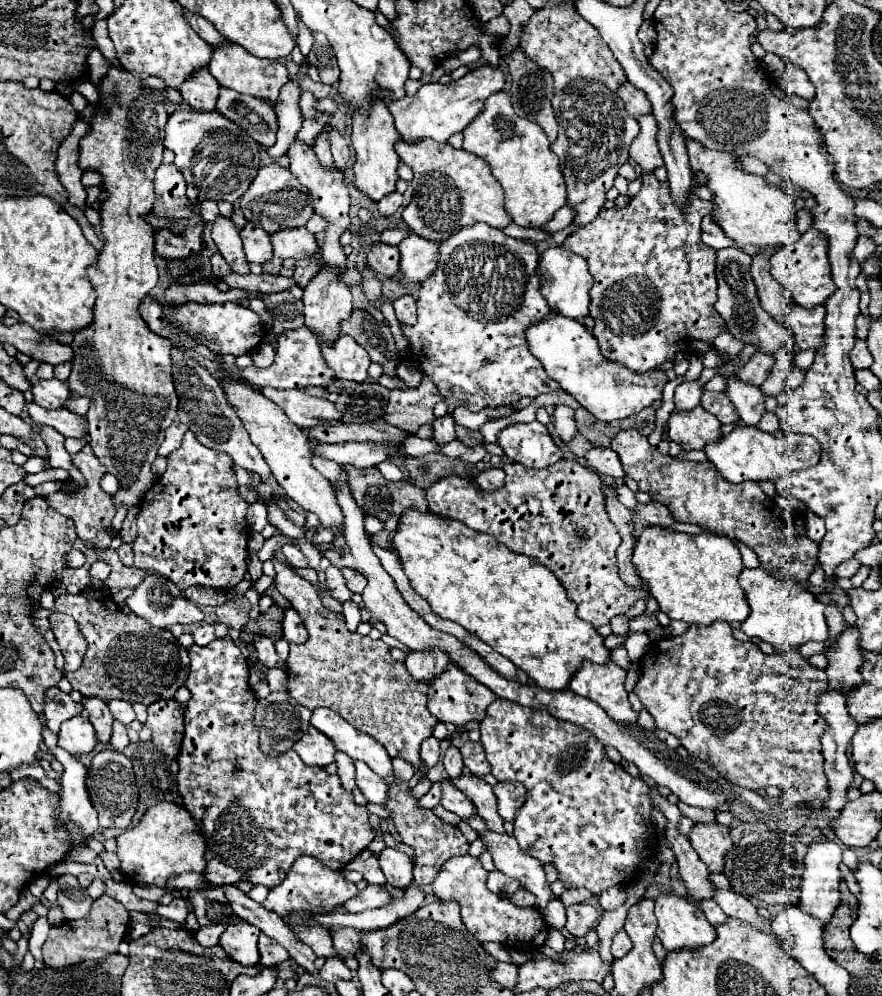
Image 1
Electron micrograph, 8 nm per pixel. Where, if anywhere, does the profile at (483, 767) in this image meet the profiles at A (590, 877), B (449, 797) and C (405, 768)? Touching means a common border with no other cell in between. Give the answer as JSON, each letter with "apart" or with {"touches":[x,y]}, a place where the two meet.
{"A":{"touches":[486,756]},"B":"apart","C":"apart"}

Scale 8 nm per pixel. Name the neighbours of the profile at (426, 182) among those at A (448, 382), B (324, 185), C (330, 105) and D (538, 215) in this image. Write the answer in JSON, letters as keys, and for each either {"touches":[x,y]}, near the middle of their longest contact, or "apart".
{"A":{"touches":[471,225]},"B":"apart","C":"apart","D":{"touches":[494,177]}}

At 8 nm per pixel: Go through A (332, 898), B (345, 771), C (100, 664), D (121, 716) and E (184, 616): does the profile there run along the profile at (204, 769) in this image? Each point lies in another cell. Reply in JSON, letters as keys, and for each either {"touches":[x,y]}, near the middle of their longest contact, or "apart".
{"A":{"touches":[308,855]},"B":{"touches":[342,784]},"C":{"touches":[188,666]},"D":"apart","E":"apart"}

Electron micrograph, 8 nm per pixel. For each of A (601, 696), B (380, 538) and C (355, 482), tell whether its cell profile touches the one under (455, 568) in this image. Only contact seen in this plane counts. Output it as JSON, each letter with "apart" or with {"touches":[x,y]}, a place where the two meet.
{"A":{"touches":[582,664]},"B":{"touches":[394,544]},"C":{"touches":[416,509]}}

